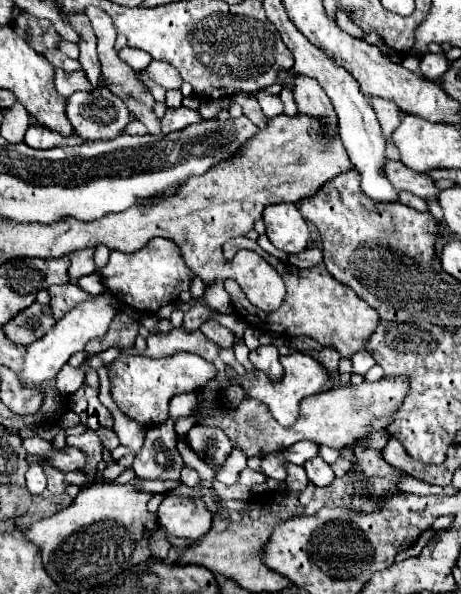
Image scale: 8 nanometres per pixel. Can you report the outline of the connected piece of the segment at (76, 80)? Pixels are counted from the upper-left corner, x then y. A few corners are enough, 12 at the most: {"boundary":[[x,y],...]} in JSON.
{"boundary":[[56,70],[56,90],[68,98],[74,92],[92,92],[82,70]]}

